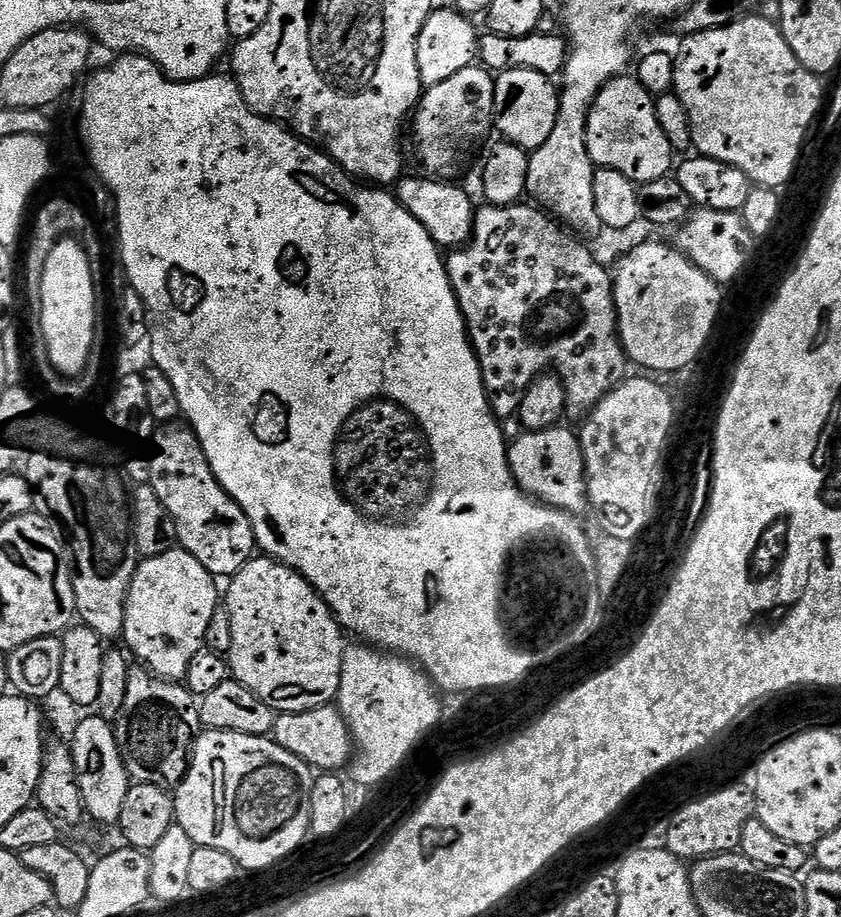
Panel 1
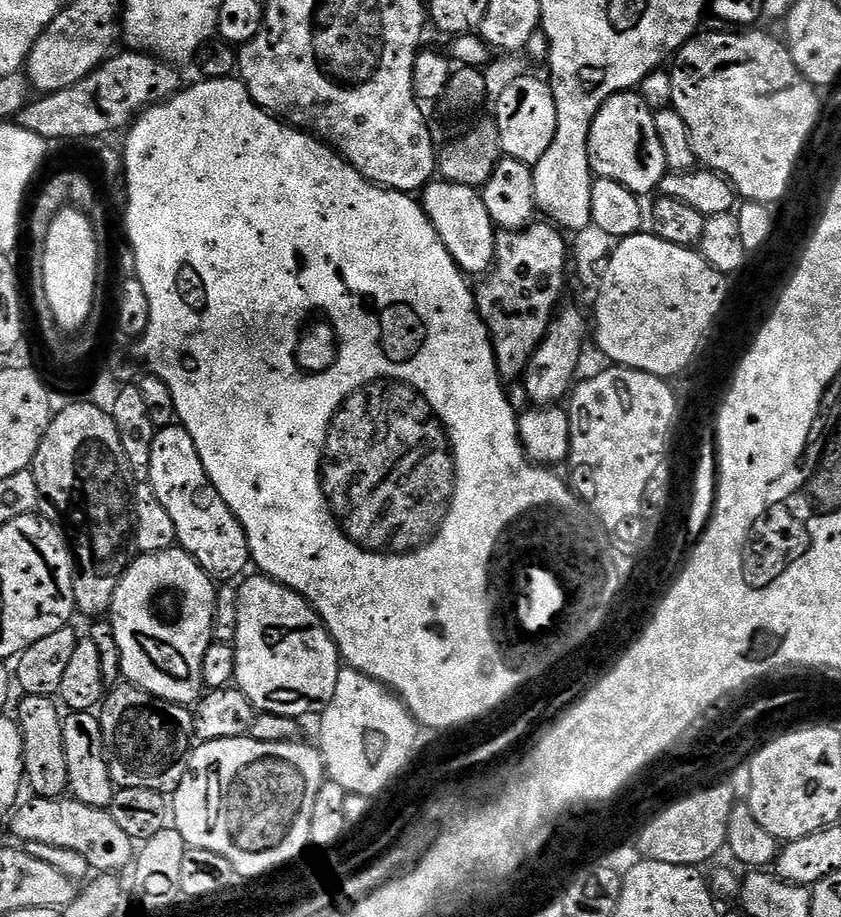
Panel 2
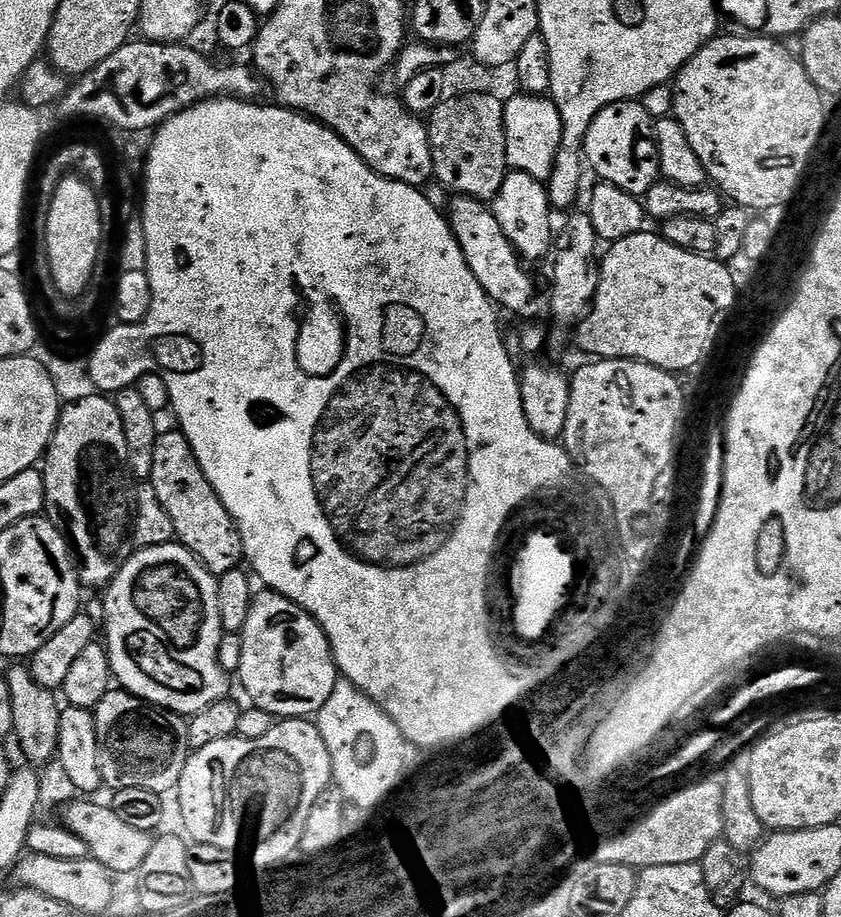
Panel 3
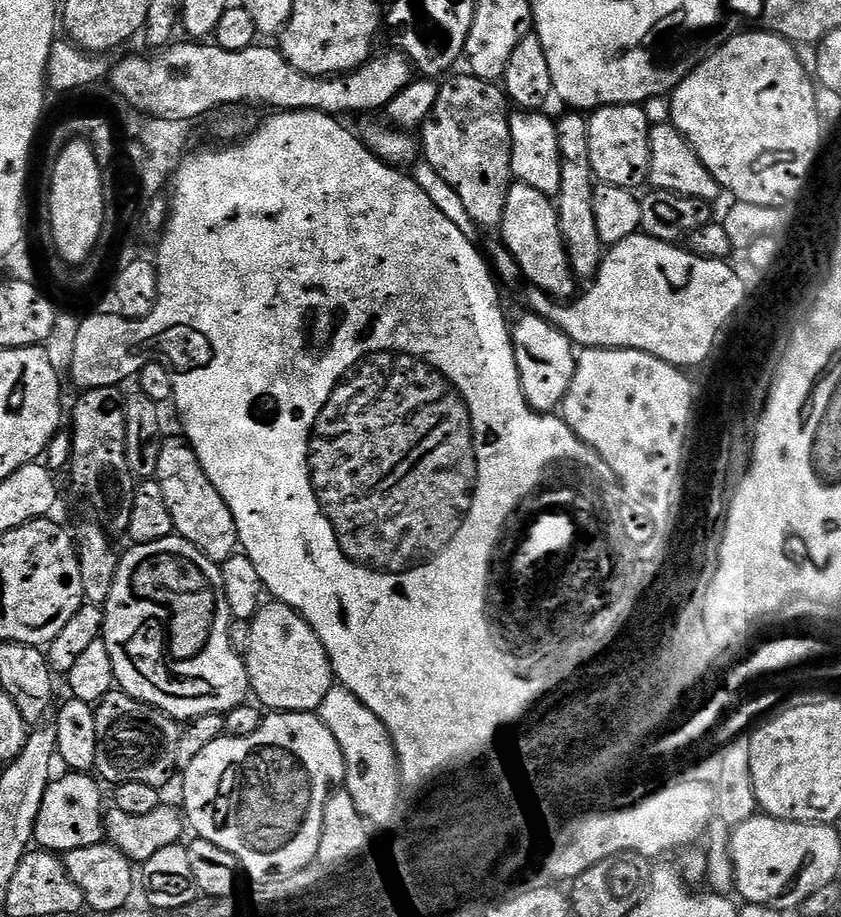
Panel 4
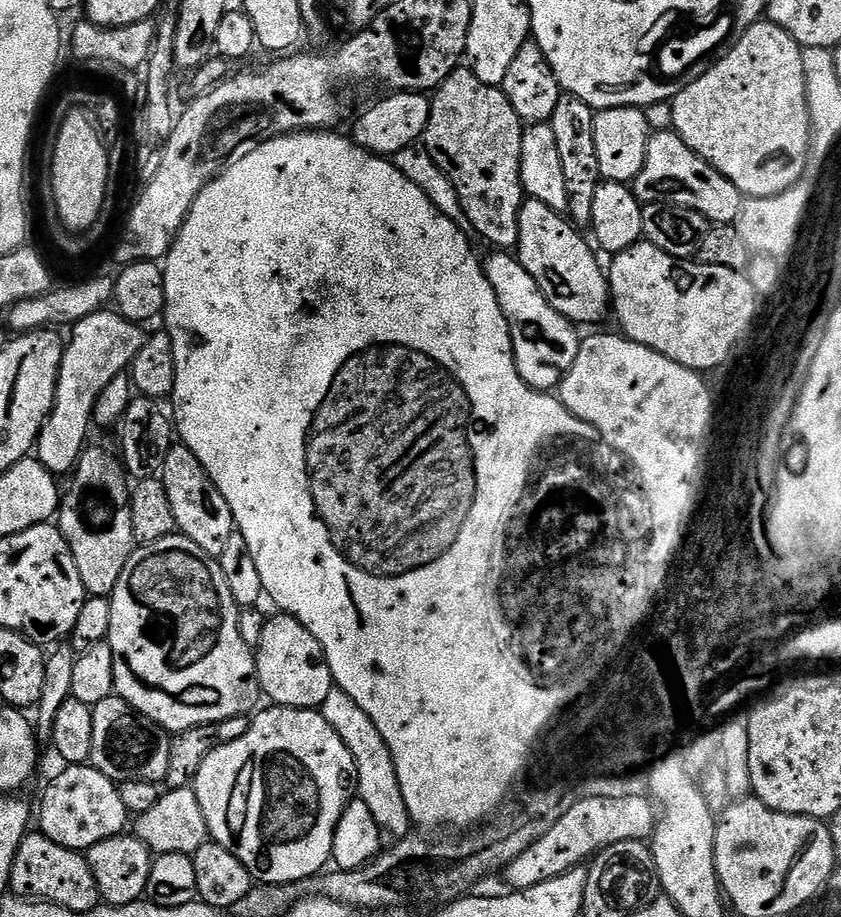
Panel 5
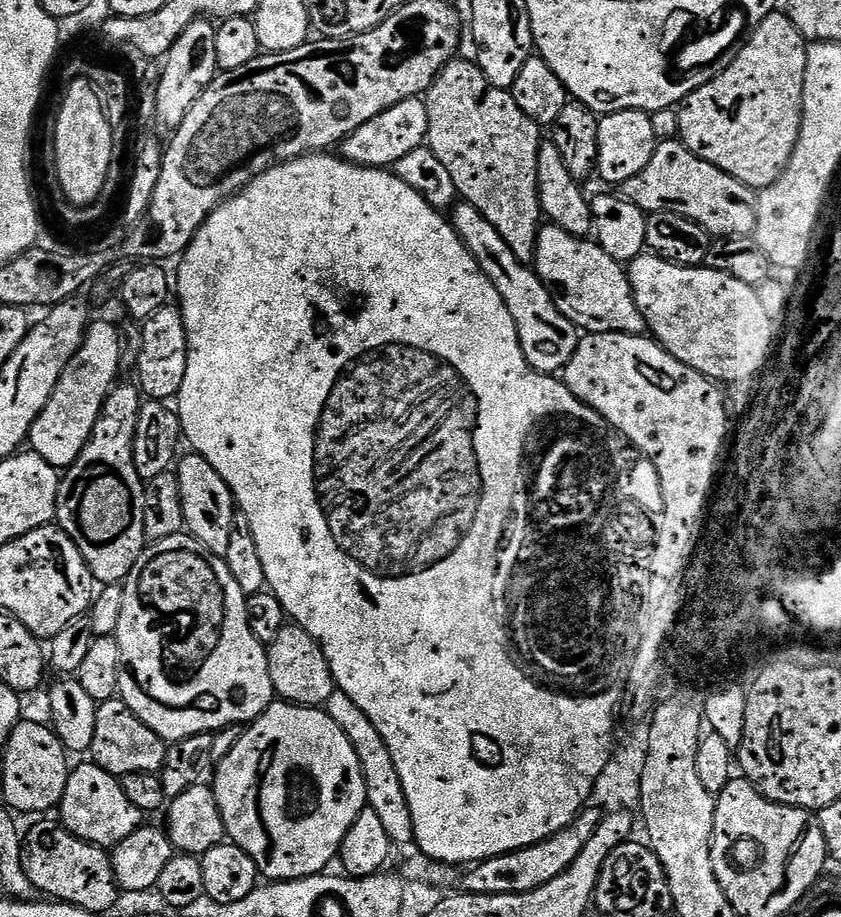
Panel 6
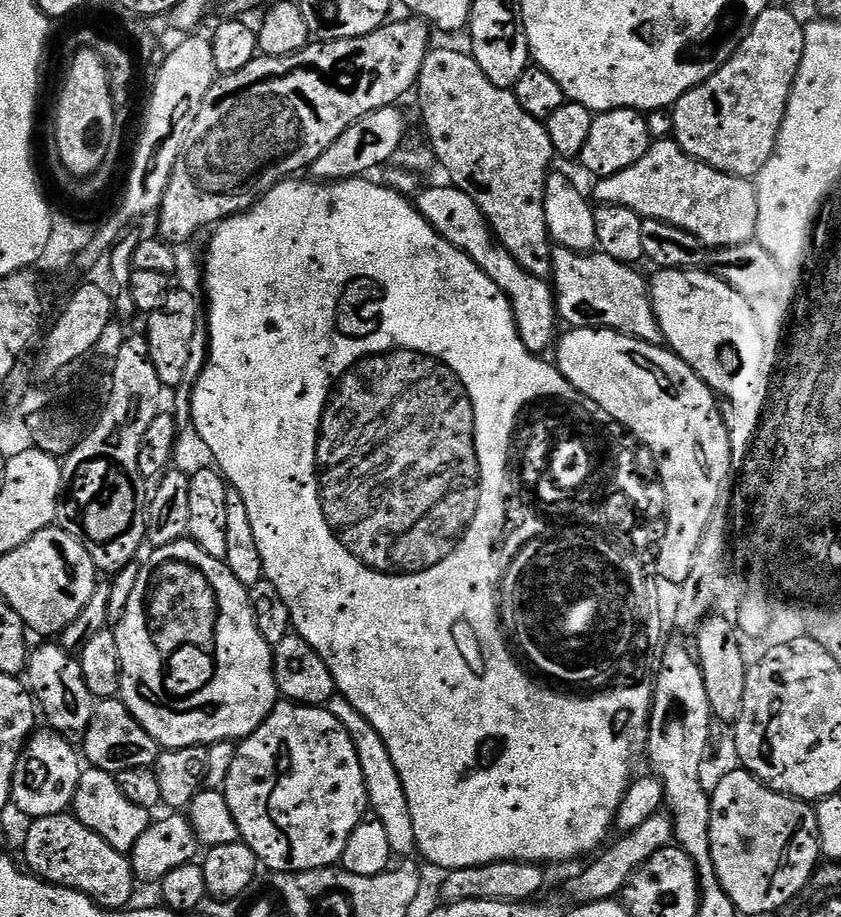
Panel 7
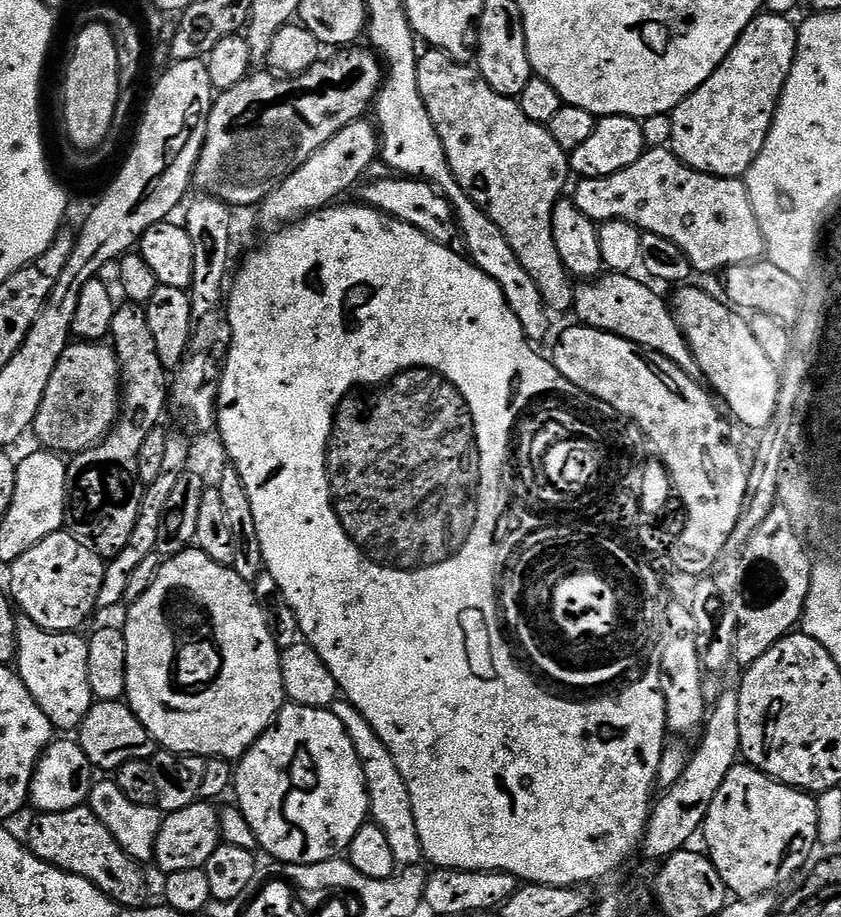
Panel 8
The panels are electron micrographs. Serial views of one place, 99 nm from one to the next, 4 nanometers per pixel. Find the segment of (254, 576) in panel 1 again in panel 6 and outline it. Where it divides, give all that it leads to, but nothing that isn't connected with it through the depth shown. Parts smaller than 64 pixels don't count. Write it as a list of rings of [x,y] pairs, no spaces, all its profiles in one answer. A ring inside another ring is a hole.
[[[295,626],[284,627],[278,634],[278,638],[274,638],[274,642],[267,645],[267,650],[270,678],[276,695],[281,701],[289,704],[302,704],[305,708],[318,708],[327,705],[330,694],[334,691],[332,671],[327,658],[324,657],[324,650],[320,643],[307,630]]]

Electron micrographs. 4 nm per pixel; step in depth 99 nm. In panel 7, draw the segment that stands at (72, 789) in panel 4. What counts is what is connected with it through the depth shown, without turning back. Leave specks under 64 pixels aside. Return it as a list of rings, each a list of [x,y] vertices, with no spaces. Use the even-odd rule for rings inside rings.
[[[91,766],[85,767],[78,778],[78,790],[74,790],[72,815],[82,822],[82,826],[87,826],[98,834],[98,838],[106,838],[114,850],[125,854],[131,853],[134,842],[146,834],[146,830],[151,826],[154,816],[151,811],[142,806],[134,806],[134,802],[129,802],[126,794],[118,790],[118,782],[115,775],[101,768]]]

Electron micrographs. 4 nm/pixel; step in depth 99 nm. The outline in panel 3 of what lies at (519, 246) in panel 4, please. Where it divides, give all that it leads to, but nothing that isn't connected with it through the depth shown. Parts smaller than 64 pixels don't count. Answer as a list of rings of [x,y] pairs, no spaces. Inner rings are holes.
[[[509,171],[502,182],[502,190],[490,201],[494,218],[498,218],[498,226],[502,226],[502,234],[516,248],[516,252],[525,261],[540,260],[552,251],[554,243],[554,209],[548,200],[548,190],[545,181],[530,178],[530,174]]]

